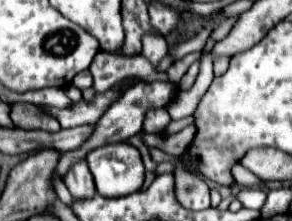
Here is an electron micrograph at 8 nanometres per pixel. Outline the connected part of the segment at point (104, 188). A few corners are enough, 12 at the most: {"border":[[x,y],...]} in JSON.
{"border":[[110,143],[88,153],[96,191],[140,191],[144,165],[136,147]]}

